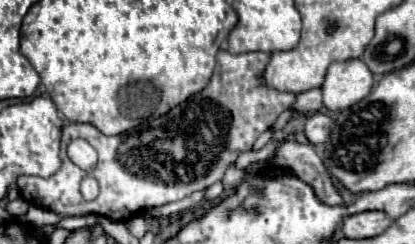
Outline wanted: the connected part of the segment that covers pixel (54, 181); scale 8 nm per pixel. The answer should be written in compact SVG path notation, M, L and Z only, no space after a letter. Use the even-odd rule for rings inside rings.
M220 50L208 86L164 114L158 128L146 126L118 136L106 136L92 124L66 124L60 170L50 178L20 176L16 184L22 198L60 216L98 214L114 222L126 222L148 208L178 202L192 192L206 190L222 180L224 170L236 162L242 152L252 150L254 140L296 102L296 94L278 92L264 84L268 56L266 52L230 54ZM76 138L88 140L98 152L98 166L92 172L84 172L66 156L68 144ZM88 174L100 184L100 194L92 202L86 202L80 194L80 182Z

